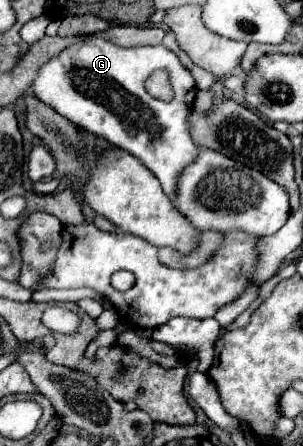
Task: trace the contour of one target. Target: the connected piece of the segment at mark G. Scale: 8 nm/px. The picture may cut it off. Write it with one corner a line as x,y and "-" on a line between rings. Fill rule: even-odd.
88,36
50,58
38,70
38,76
26,94
52,106
76,126
140,158
160,180
164,194
170,200
176,200
178,176
184,166
190,166
196,160
198,148
190,140
186,122
196,88
190,72
180,64
174,52
164,46
120,48
98,36
-
158,68
164,68
172,76
172,102
156,100
144,88
144,80

